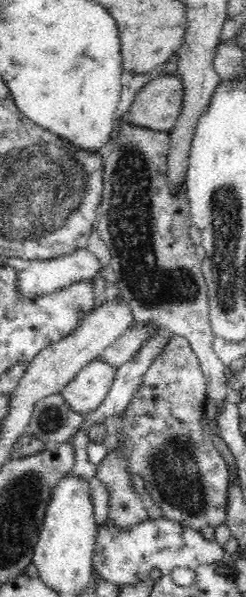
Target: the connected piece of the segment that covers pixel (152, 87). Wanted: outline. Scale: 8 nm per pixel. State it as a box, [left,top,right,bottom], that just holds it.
[128,73,183,133]

